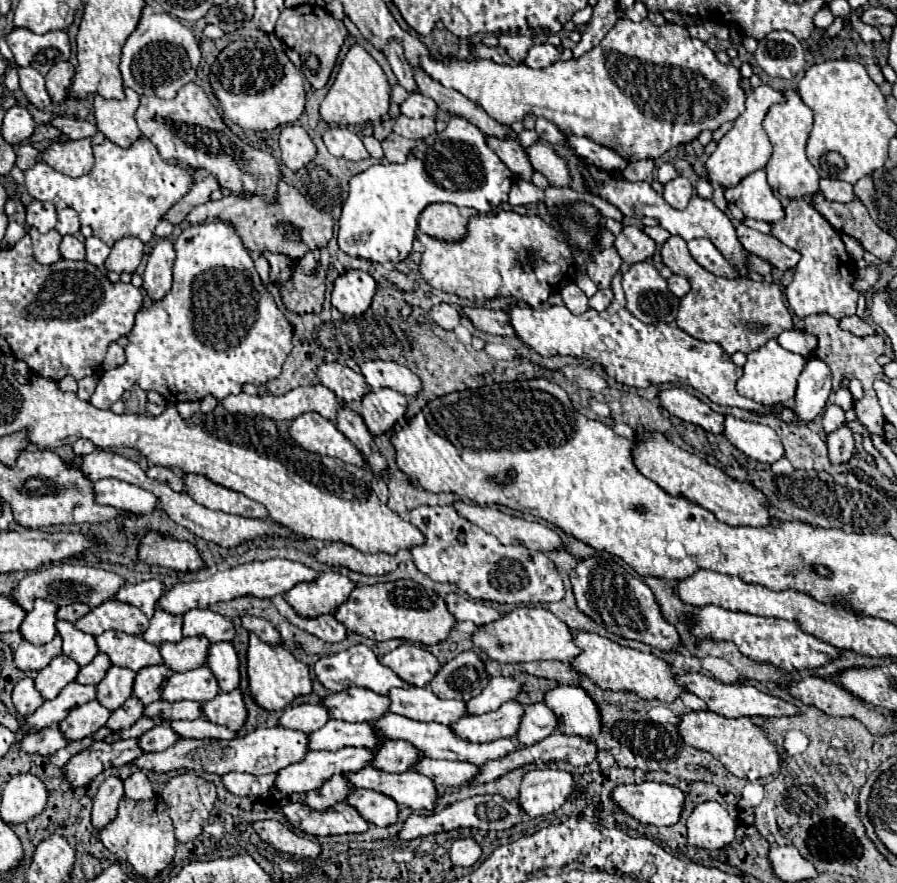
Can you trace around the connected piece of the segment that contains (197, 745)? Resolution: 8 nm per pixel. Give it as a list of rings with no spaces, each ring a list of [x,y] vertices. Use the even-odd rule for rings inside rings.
[[[281,726],[253,730],[245,736],[231,740],[177,740],[175,746],[163,752],[145,752],[141,758],[129,762],[129,766],[151,770],[157,774],[167,774],[173,770],[193,770],[207,774],[229,774],[229,772],[249,772],[249,774],[275,774],[281,768],[299,762],[307,754],[307,734],[297,730],[287,730]]]

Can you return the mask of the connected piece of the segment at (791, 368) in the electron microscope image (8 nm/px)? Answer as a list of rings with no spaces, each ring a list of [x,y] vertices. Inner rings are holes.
[[[769,340],[759,350],[751,352],[747,356],[747,362],[743,366],[743,376],[737,380],[737,392],[745,398],[755,400],[763,406],[777,406],[777,404],[789,404],[795,396],[797,378],[805,366],[805,358],[801,354],[793,354],[779,346],[777,340]]]

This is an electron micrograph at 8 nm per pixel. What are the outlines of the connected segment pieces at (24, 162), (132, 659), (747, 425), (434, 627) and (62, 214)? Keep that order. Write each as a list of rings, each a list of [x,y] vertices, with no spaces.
[[[23,144],[23,146],[19,146],[19,148],[15,150],[15,154],[17,154],[15,164],[17,164],[21,170],[31,168],[31,166],[39,160],[39,152],[37,152],[31,144]]]
[[[105,632],[95,638],[99,652],[107,654],[115,666],[129,668],[133,672],[161,664],[161,654],[155,644],[145,642],[141,636],[125,634],[125,632]]]
[[[733,416],[725,418],[725,438],[753,460],[773,464],[785,456],[777,432],[759,422],[745,422]]]
[[[413,580],[381,582],[373,586],[355,586],[349,600],[343,602],[335,612],[335,620],[347,630],[365,638],[383,642],[391,638],[403,638],[419,644],[437,644],[449,636],[455,624],[453,614],[447,610],[445,600],[433,590],[423,590]]]
[[[63,208],[57,212],[57,226],[55,230],[65,236],[65,234],[77,234],[79,232],[79,218],[73,208]]]

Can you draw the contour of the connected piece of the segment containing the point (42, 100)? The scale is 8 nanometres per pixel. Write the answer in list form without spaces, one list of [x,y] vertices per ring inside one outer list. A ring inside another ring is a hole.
[[[19,68],[19,84],[27,100],[39,110],[51,104],[51,98],[45,90],[45,78],[35,68]]]

